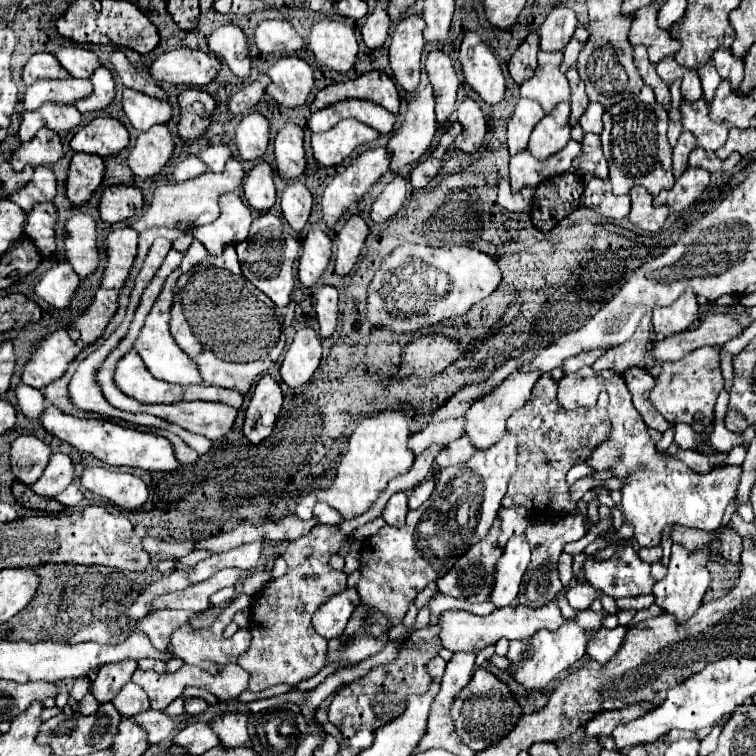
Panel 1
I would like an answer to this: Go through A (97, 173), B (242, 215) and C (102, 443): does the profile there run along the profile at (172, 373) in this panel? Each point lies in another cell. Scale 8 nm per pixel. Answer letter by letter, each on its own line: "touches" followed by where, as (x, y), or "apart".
A: apart
B: touches (203, 246)
C: apart

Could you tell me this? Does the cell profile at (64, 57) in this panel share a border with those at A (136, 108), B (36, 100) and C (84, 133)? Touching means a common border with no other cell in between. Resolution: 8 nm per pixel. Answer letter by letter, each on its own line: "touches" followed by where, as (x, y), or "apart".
A: apart
B: touches (77, 77)
C: apart

